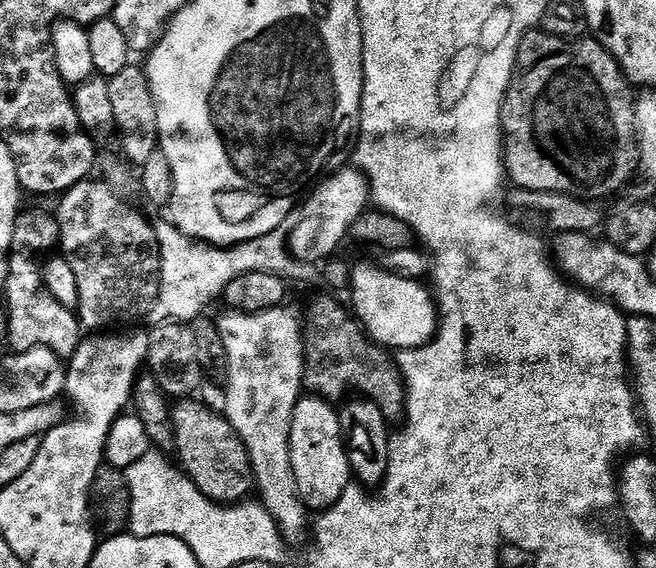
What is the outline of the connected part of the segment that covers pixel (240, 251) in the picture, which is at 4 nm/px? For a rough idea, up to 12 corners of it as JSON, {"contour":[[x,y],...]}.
{"contour":[[171,221],[158,244],[156,322],[193,323],[234,279],[275,273],[276,232],[228,248]]}

